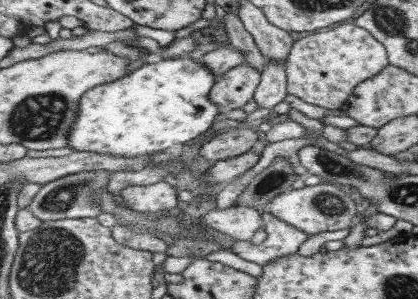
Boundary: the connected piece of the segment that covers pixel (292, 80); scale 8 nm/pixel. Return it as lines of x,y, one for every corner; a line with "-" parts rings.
342,22
293,42
285,62
288,94
329,110
344,108
354,88
389,65
385,46
368,30

